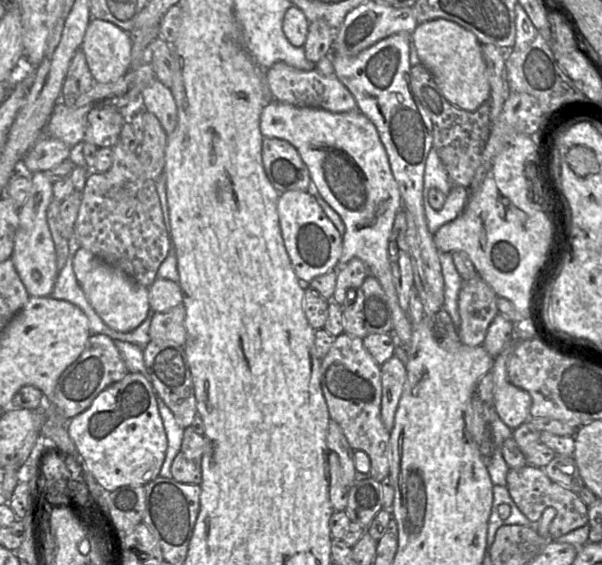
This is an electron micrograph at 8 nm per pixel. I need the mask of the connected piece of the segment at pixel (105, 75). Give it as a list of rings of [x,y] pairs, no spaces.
[[[91,19],[81,49],[97,83],[117,81],[130,70],[132,37],[111,22]]]

